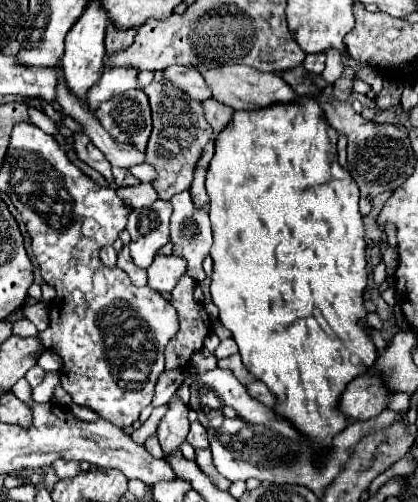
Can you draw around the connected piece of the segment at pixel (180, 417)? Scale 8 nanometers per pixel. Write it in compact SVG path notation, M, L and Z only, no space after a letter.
M172 399L170 403L172 403L170 411L162 417L158 431L156 431L166 457L180 449L180 445L186 441L186 435L188 435L188 429L190 429L188 407L178 399Z

